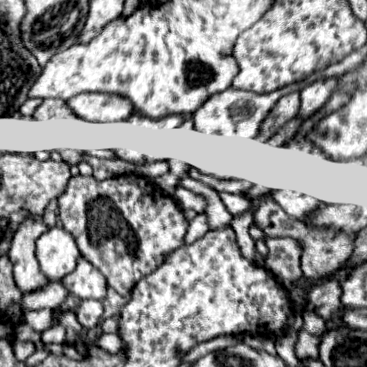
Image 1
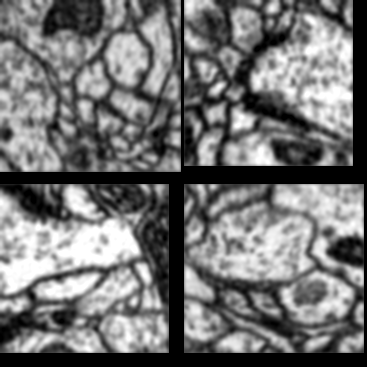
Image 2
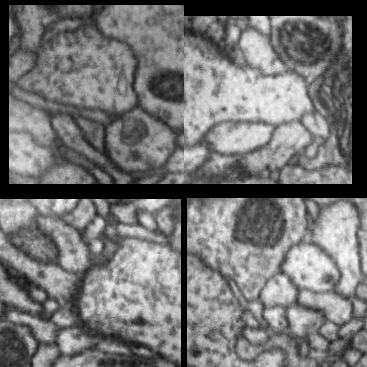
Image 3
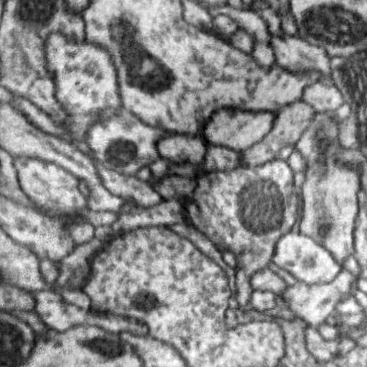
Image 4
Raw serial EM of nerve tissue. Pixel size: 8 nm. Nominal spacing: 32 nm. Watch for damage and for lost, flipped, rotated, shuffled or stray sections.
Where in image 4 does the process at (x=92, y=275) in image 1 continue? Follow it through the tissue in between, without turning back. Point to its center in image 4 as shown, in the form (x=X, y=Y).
(x=264, y=280)

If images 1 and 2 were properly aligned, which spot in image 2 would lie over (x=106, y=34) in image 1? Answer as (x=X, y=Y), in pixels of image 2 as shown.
(x=78, y=222)

